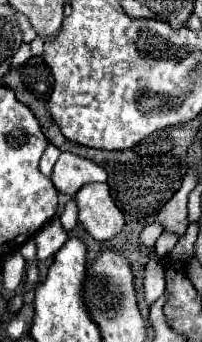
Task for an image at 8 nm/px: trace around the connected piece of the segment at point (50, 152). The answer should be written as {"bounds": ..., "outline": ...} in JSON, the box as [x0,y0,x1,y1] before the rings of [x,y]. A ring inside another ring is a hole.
{"bounds":[39,145,61,177],"outline":[[[49,145],[49,147],[45,149],[45,153],[43,153],[43,157],[41,157],[41,163],[39,163],[39,169],[41,169],[41,173],[43,173],[45,177],[51,177],[53,165],[55,165],[59,153],[61,153],[61,151],[59,151],[55,145]]]}

